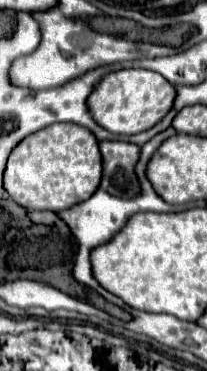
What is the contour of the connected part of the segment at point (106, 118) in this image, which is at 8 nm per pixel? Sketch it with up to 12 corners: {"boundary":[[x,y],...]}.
{"boundary":[[150,69],[108,73],[88,107],[118,135],[154,127],[176,87]]}

